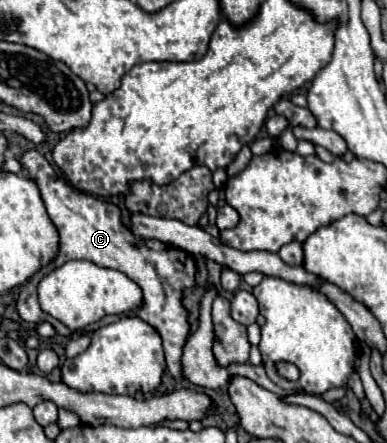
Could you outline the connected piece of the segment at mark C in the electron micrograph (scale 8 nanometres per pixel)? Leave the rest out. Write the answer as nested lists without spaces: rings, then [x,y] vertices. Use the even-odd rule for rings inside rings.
[[[30,150],[20,158],[20,162],[26,170],[30,170],[30,178],[36,180],[42,200],[46,204],[48,216],[54,222],[58,236],[60,236],[58,252],[56,252],[54,260],[50,264],[46,264],[44,268],[40,268],[20,290],[20,296],[16,302],[20,318],[26,322],[34,322],[34,324],[50,322],[60,336],[72,336],[72,332],[64,324],[56,322],[56,318],[52,318],[44,310],[40,310],[40,304],[36,298],[38,280],[44,274],[48,274],[48,270],[54,270],[68,260],[90,260],[96,266],[108,266],[108,268],[120,270],[142,288],[144,306],[140,310],[136,310],[134,315],[138,316],[140,320],[144,320],[146,324],[150,324],[160,334],[164,356],[166,356],[166,366],[174,378],[182,380],[180,358],[182,358],[182,350],[184,350],[186,336],[188,336],[188,314],[182,308],[180,300],[182,300],[182,290],[194,286],[194,274],[196,274],[194,258],[188,252],[178,250],[174,246],[166,246],[158,240],[136,238],[132,234],[132,230],[128,230],[122,224],[120,210],[116,204],[106,202],[92,194],[84,194],[84,192],[68,186],[68,182],[56,174],[52,164],[40,152]]]

